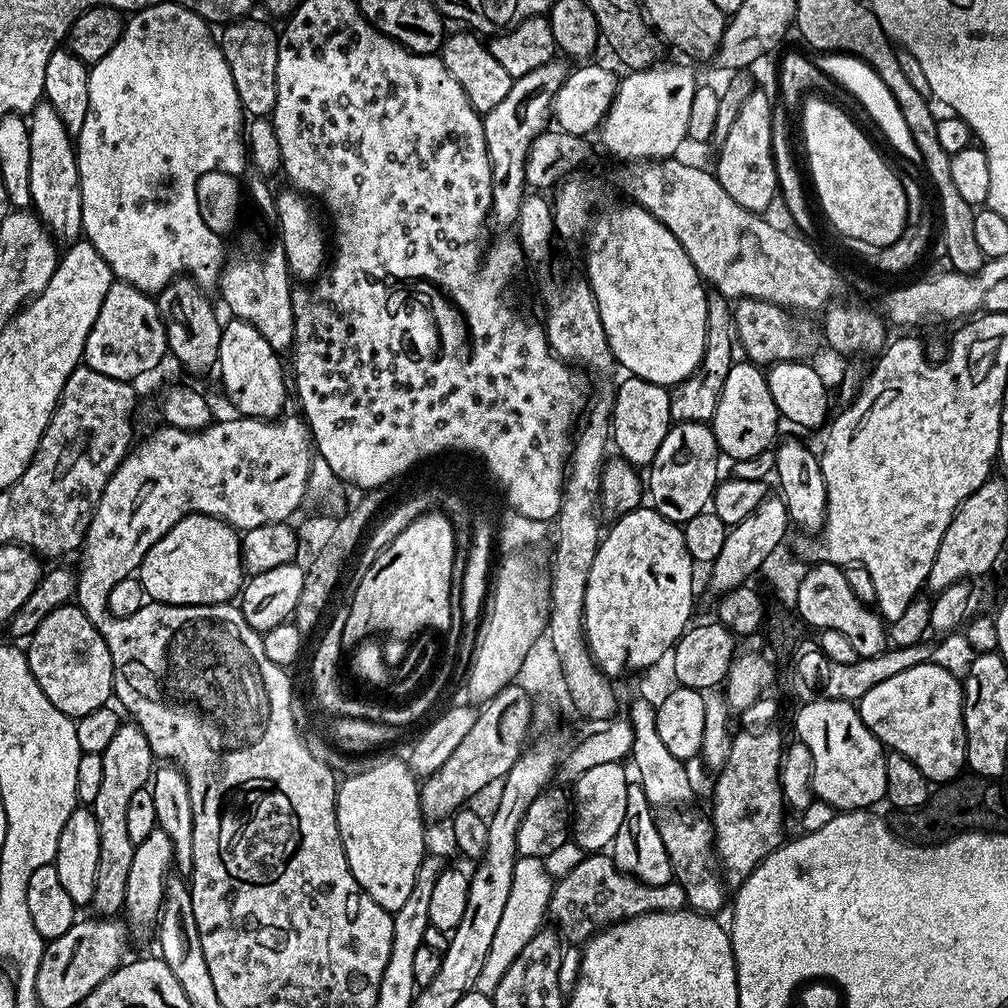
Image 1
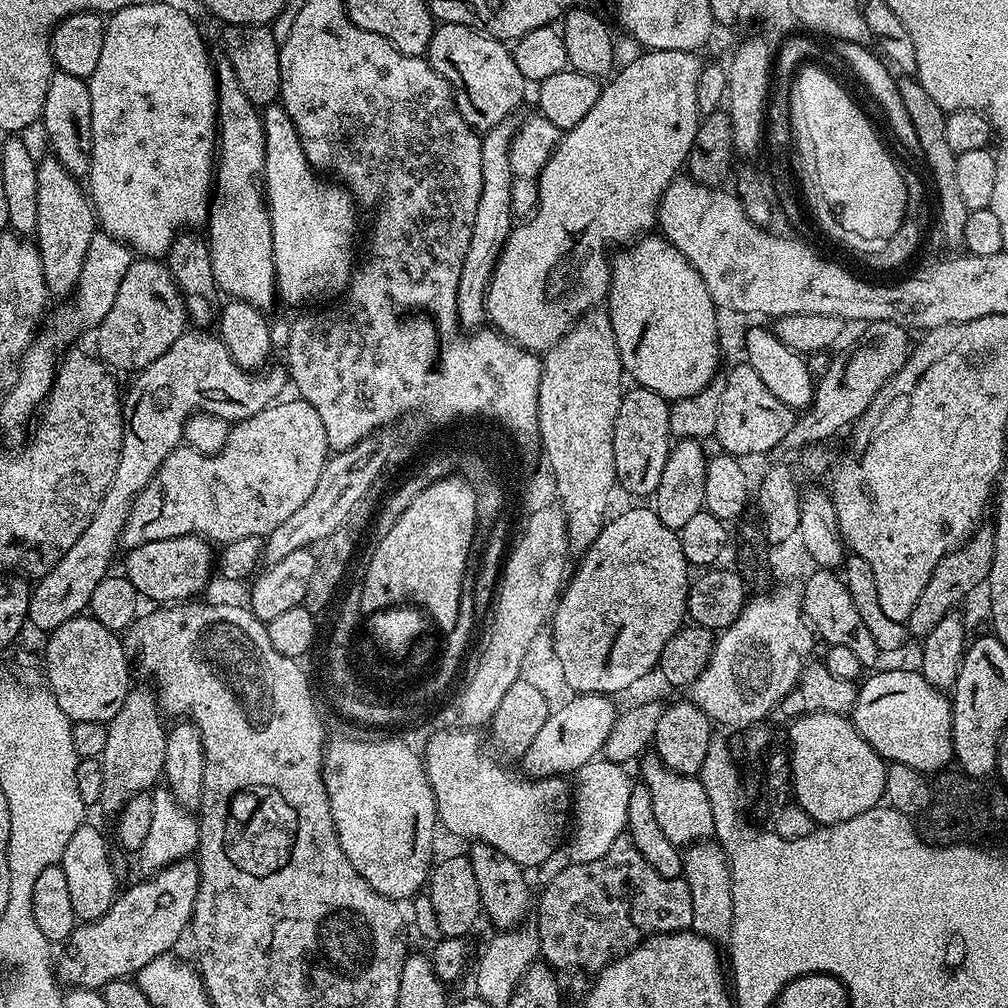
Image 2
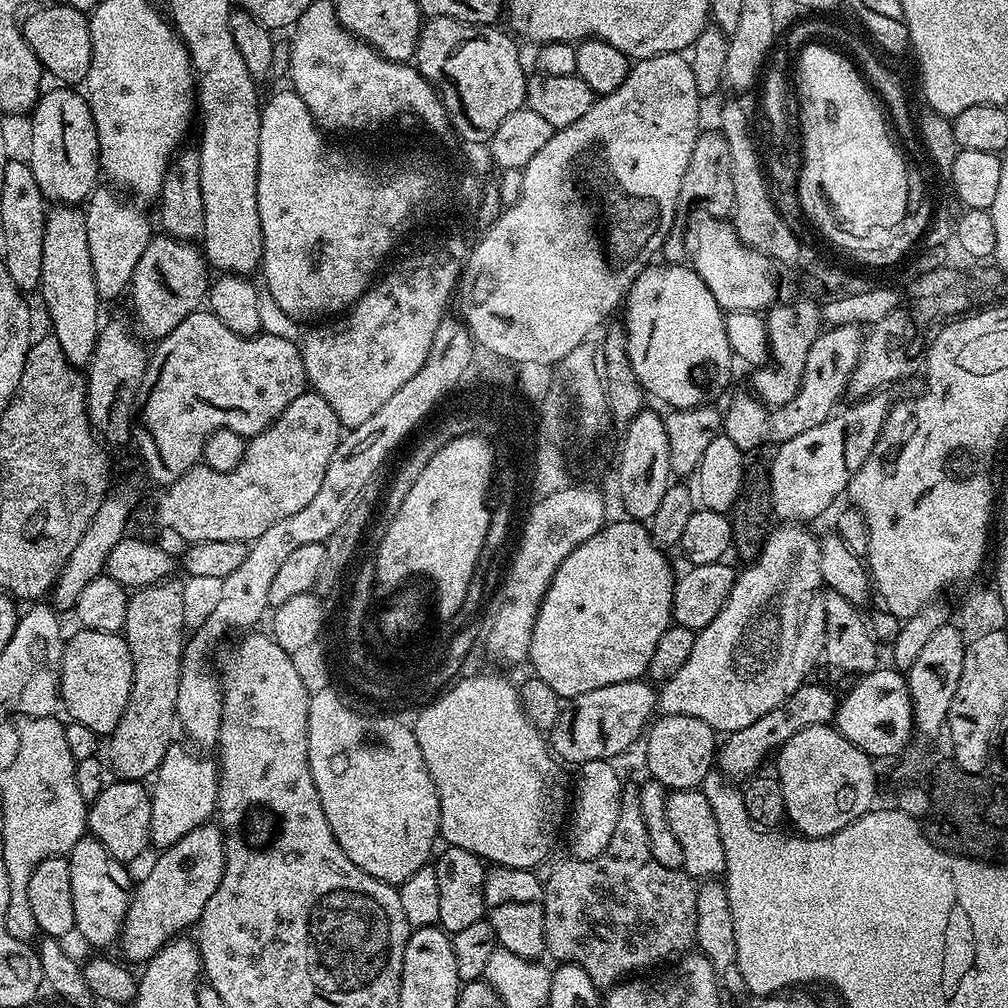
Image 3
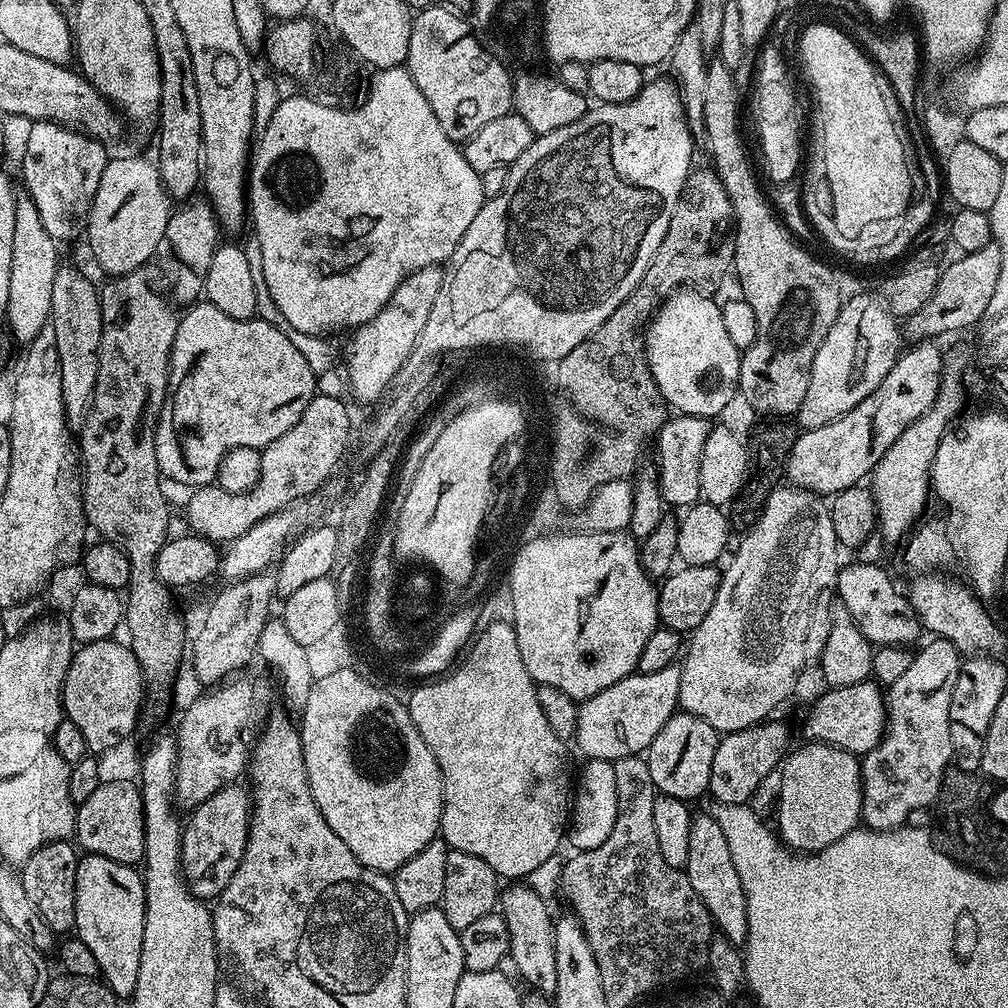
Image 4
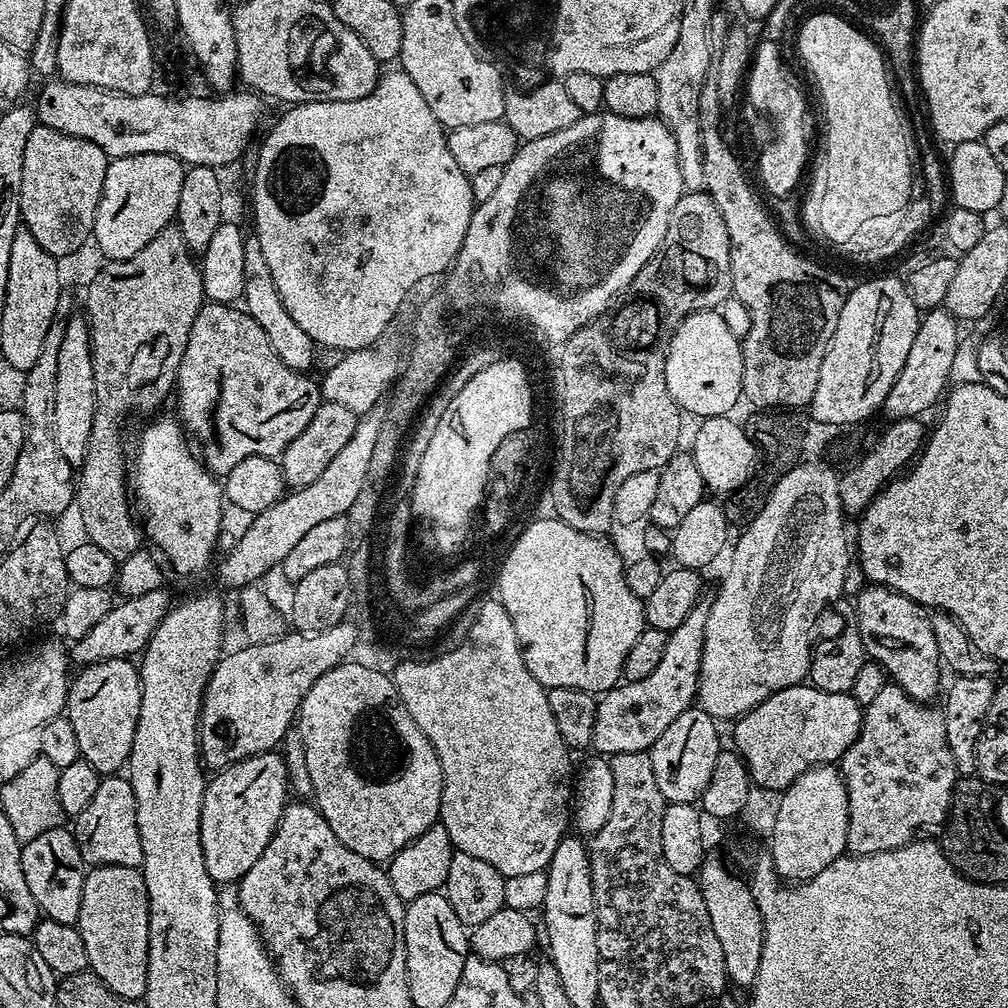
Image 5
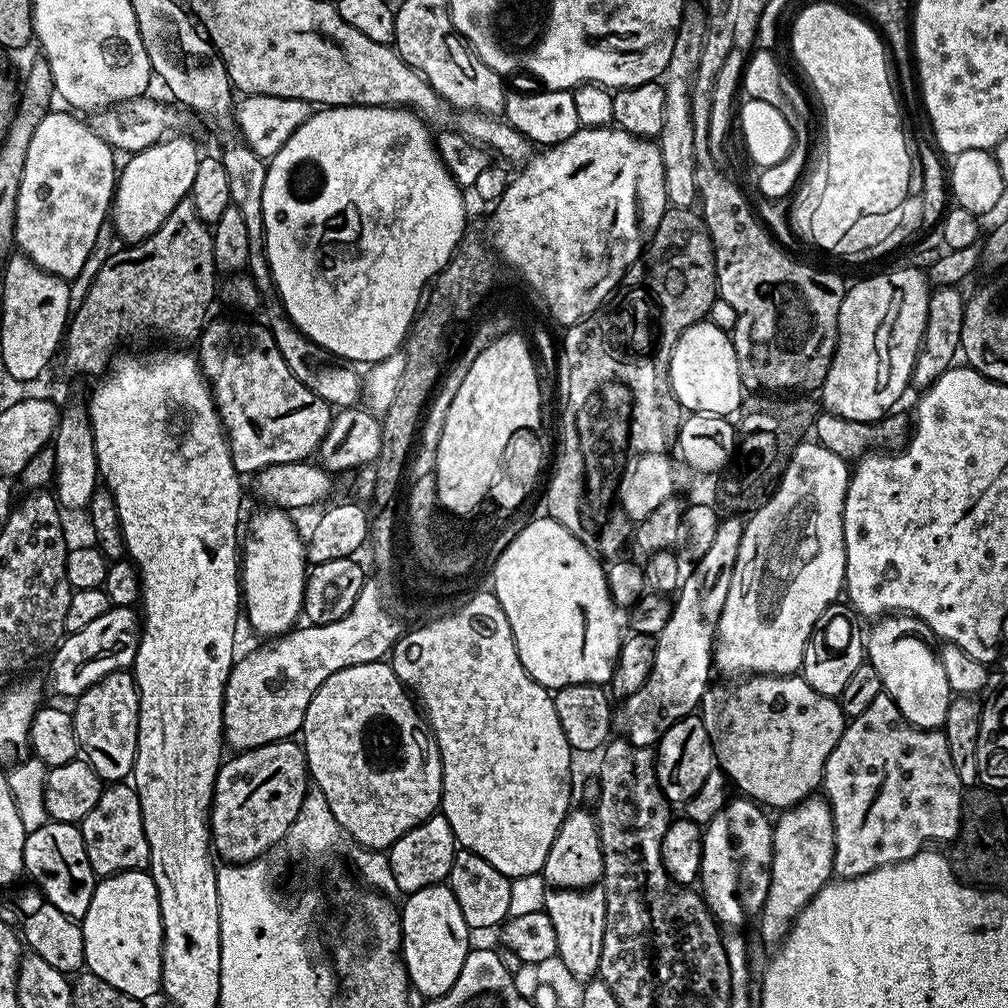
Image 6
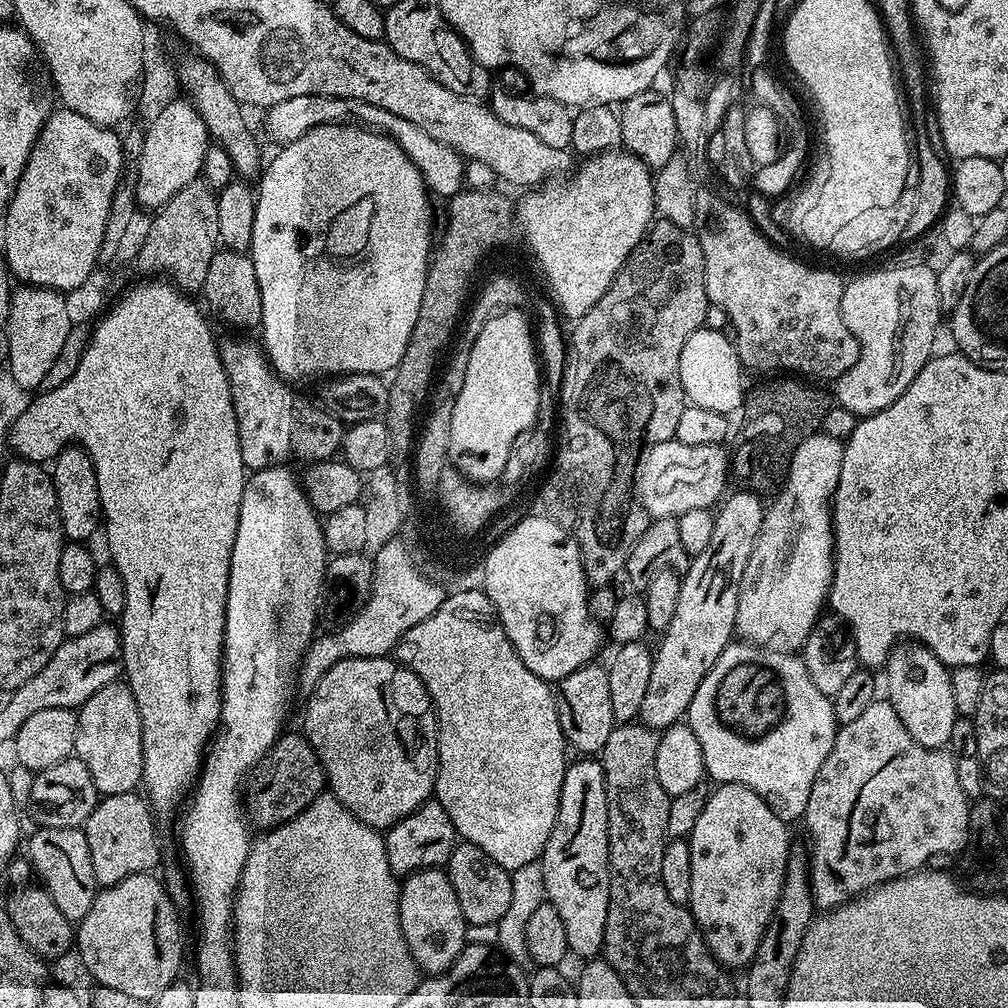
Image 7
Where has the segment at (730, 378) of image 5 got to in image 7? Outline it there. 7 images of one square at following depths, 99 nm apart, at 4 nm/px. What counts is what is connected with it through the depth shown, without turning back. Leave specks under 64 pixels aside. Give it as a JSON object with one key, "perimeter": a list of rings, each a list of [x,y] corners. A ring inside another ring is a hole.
{"perimeter":[[[708,327],[699,328],[690,338],[686,338],[686,346],[682,346],[680,355],[680,381],[684,387],[685,397],[695,407],[714,410],[725,414],[741,407],[746,389],[740,385],[742,365],[736,353],[735,343],[726,338],[723,331]]]}

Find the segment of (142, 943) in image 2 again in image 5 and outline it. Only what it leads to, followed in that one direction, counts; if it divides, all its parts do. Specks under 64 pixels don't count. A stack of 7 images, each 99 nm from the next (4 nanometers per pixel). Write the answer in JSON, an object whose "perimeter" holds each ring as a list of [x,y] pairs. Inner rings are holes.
{"perimeter":[[[279,751],[263,752],[245,760],[234,762],[230,766],[219,769],[216,776],[207,781],[202,798],[202,858],[206,858],[206,870],[212,883],[217,886],[235,885],[262,858],[262,850],[270,842],[274,830],[284,813],[284,805],[290,800],[290,781],[288,767]]]}

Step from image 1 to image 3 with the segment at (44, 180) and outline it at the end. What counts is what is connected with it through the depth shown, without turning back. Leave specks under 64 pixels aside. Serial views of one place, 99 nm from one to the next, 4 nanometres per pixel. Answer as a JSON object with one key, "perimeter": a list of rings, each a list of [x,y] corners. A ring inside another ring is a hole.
{"perimeter":[[[56,206],[53,209],[44,218],[42,278],[38,296],[48,307],[48,320],[52,323],[50,332],[58,338],[62,354],[66,354],[73,366],[84,366],[96,352],[96,338],[102,327],[102,301],[94,282],[90,242],[86,242],[86,218],[76,206]]]}

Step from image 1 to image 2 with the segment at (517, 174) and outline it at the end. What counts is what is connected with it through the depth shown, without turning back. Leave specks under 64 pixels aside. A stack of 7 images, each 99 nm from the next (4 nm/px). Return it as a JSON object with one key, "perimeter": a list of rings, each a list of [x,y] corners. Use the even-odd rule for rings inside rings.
{"perimeter":[[[505,122],[483,133],[482,146],[482,194],[478,194],[478,211],[474,213],[474,226],[470,230],[470,246],[466,246],[466,258],[462,258],[462,274],[458,274],[456,291],[456,316],[464,330],[476,330],[485,323],[484,303],[494,274],[494,266],[514,227],[510,210],[510,190],[514,179],[510,170],[510,146],[517,125]]]}

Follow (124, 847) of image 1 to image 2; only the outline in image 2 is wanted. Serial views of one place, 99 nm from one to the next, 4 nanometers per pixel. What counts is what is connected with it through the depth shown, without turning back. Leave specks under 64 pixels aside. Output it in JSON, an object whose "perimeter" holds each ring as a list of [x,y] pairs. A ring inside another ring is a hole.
{"perimeter":[[[133,687],[122,702],[122,710],[118,710],[107,725],[106,750],[99,759],[102,766],[102,794],[98,808],[99,811],[118,814],[122,806],[134,798],[134,794],[155,789],[163,777],[168,728],[151,687]]]}

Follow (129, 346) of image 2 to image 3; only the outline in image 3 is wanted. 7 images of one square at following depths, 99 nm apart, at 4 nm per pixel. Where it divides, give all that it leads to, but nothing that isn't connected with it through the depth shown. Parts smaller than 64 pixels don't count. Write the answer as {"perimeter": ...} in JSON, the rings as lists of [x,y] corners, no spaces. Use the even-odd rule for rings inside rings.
{"perimeter":[[[167,234],[153,235],[146,250],[142,250],[142,258],[138,258],[138,266],[134,266],[130,285],[131,323],[134,325],[135,335],[145,341],[158,342],[166,334],[170,334],[170,330],[174,330],[174,326],[178,326],[182,318],[197,311],[208,295],[208,272],[210,273],[210,268],[204,259],[204,253],[195,243],[175,240]]]}

